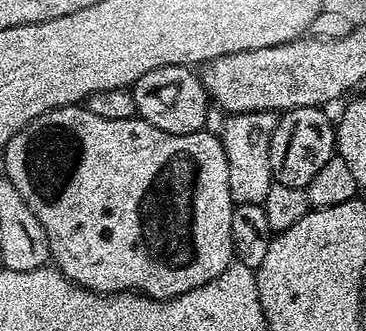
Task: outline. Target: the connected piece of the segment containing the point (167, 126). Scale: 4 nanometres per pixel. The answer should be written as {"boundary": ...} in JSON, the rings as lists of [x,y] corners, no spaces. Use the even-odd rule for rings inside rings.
{"boundary":[[[187,66],[154,68],[154,72],[146,72],[130,89],[138,117],[154,124],[154,128],[171,134],[193,134],[204,129],[210,99],[195,69]]]}

